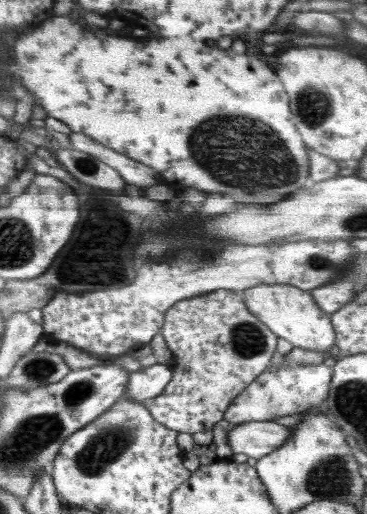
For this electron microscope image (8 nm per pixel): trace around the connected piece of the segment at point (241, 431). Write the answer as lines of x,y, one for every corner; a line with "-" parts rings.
275,421
243,422
227,434
233,454
246,454
251,458
263,458
286,445
293,430

